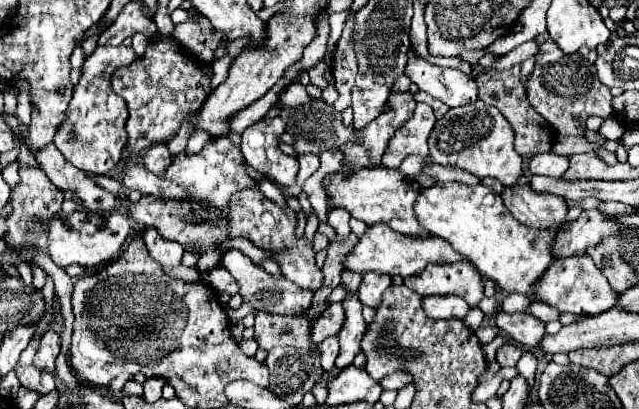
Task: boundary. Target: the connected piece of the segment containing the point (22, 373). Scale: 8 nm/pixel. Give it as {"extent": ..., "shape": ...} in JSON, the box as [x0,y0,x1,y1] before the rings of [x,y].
{"extent":[16,365,56,393],"shape":[[[16,365],[16,375],[20,379],[20,383],[28,389],[34,389],[38,393],[48,393],[52,391],[56,385],[54,385],[54,377],[48,375],[48,373],[42,373],[42,371],[36,371],[36,367],[22,367],[22,365]]]}

